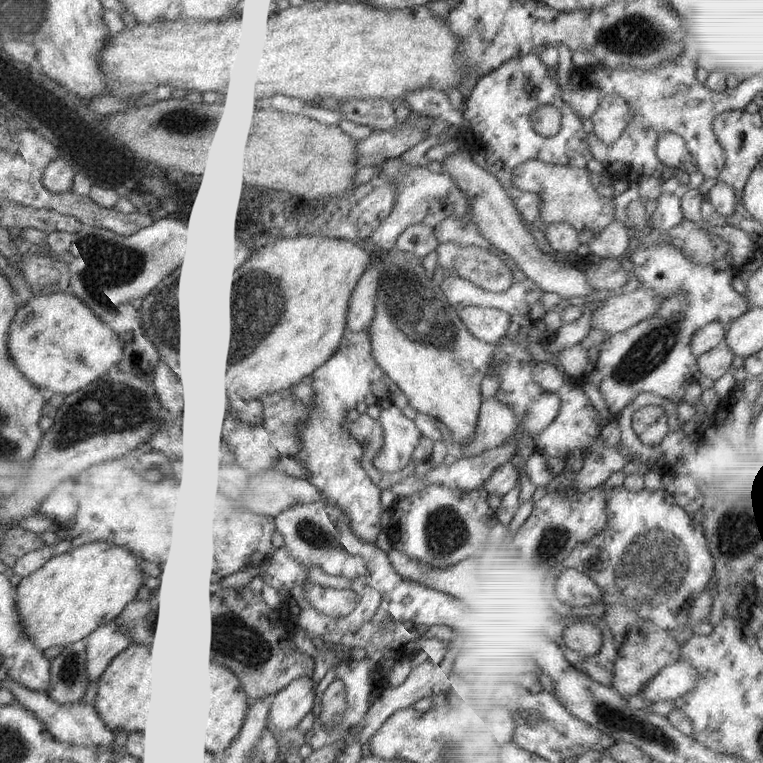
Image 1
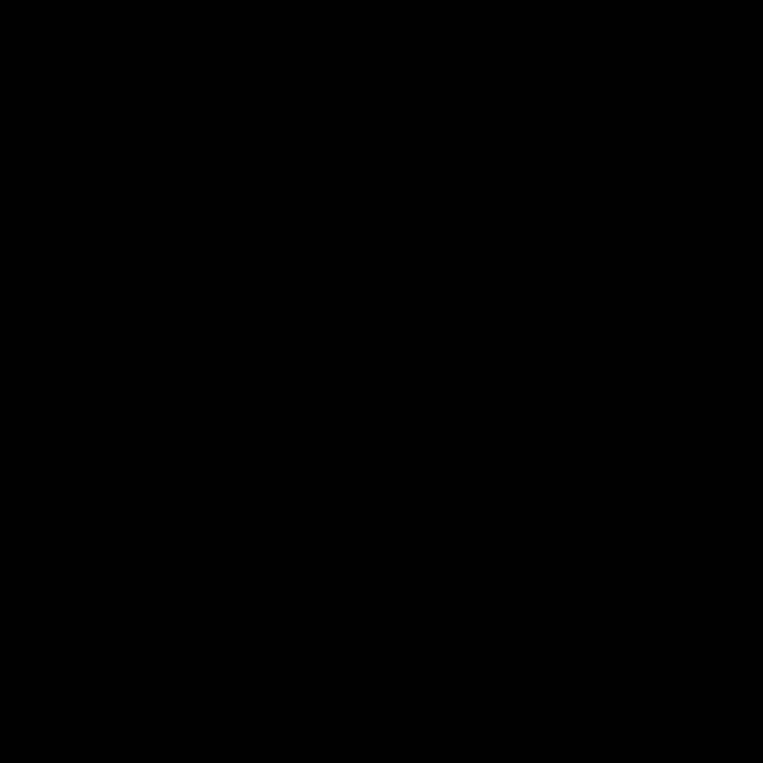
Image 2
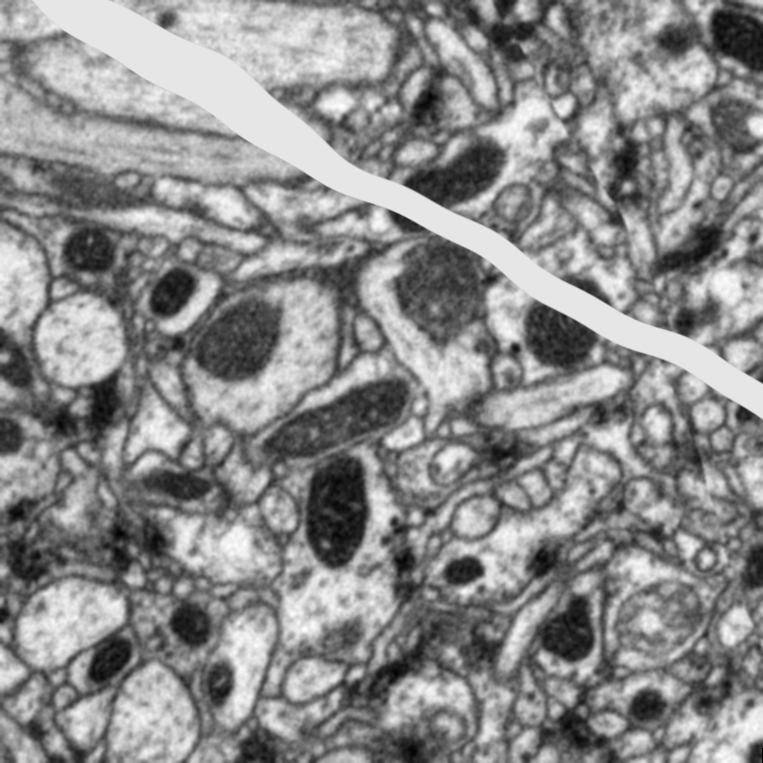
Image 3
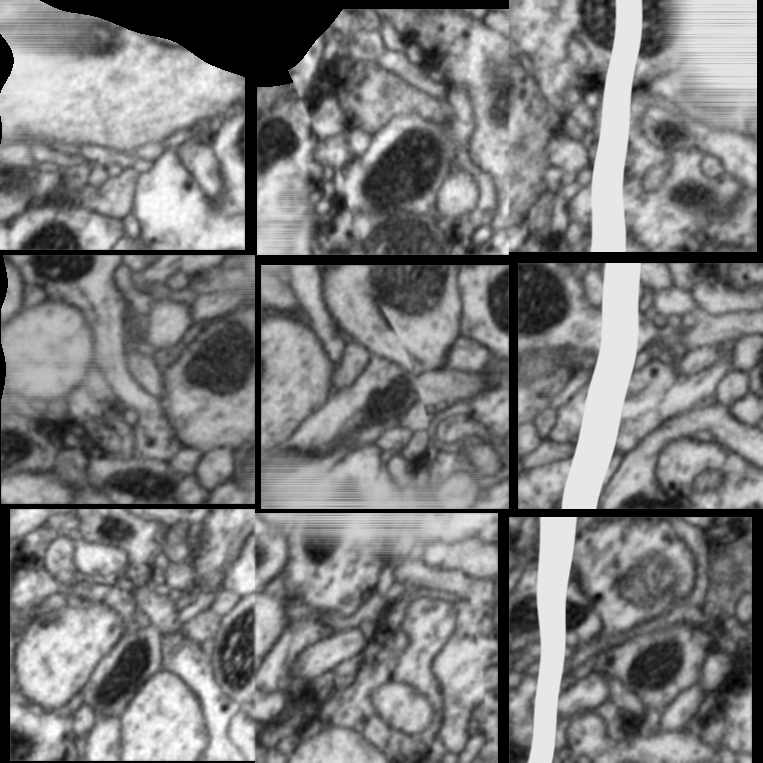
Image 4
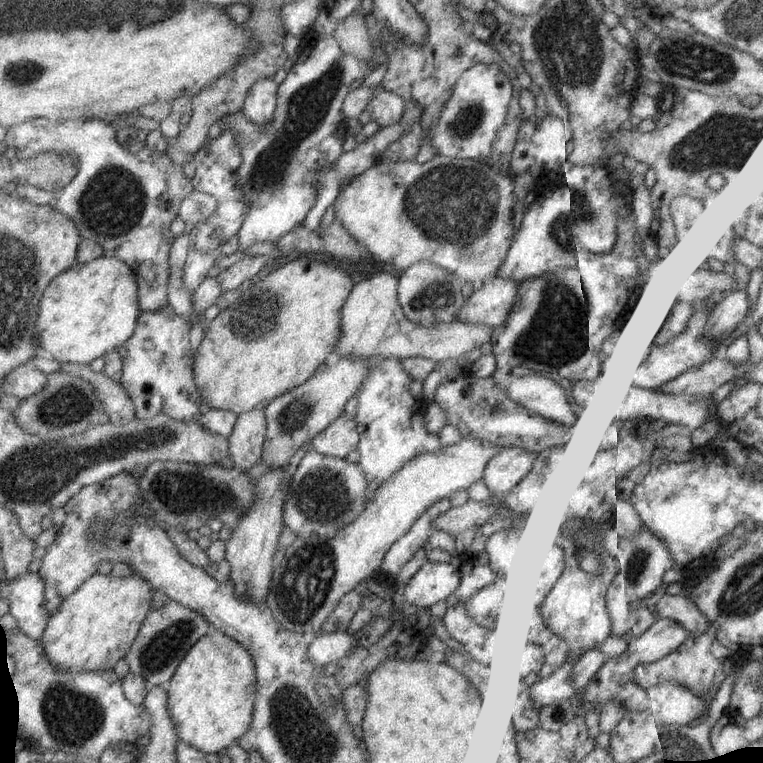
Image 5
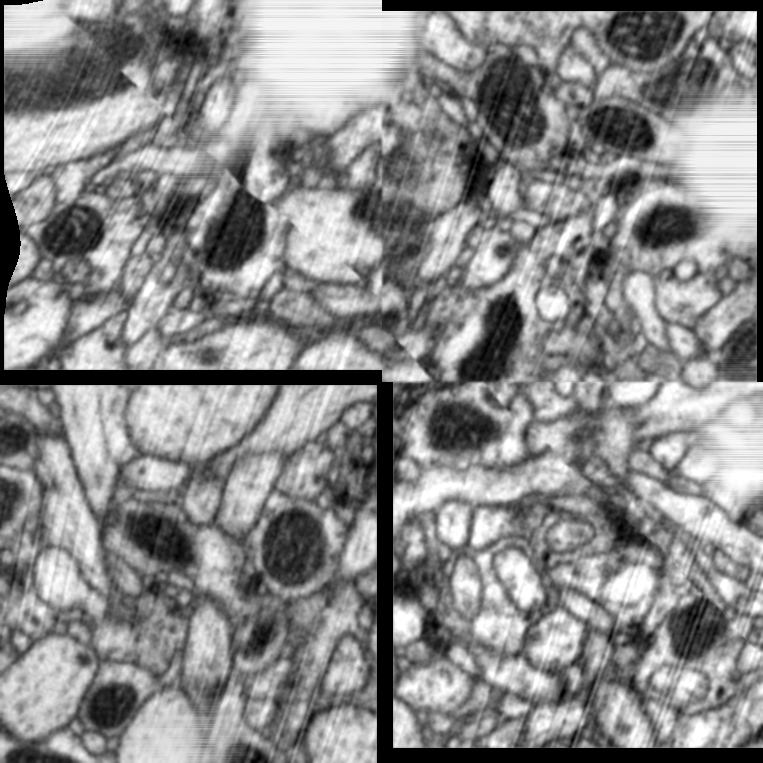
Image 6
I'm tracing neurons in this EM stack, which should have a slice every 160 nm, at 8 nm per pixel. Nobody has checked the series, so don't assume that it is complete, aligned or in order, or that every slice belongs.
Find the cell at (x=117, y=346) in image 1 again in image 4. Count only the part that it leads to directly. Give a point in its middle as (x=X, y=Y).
(x=42, y=351)

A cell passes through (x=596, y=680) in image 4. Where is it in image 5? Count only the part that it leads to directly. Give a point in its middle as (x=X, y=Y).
(x=663, y=636)

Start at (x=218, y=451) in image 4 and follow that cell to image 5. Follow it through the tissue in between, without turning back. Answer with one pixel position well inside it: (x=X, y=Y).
(x=245, y=442)

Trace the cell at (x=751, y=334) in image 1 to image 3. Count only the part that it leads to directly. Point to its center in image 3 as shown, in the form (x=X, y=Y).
(x=741, y=355)

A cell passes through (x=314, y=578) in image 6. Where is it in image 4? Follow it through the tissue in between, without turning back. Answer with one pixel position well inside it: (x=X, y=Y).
(x=257, y=555)

